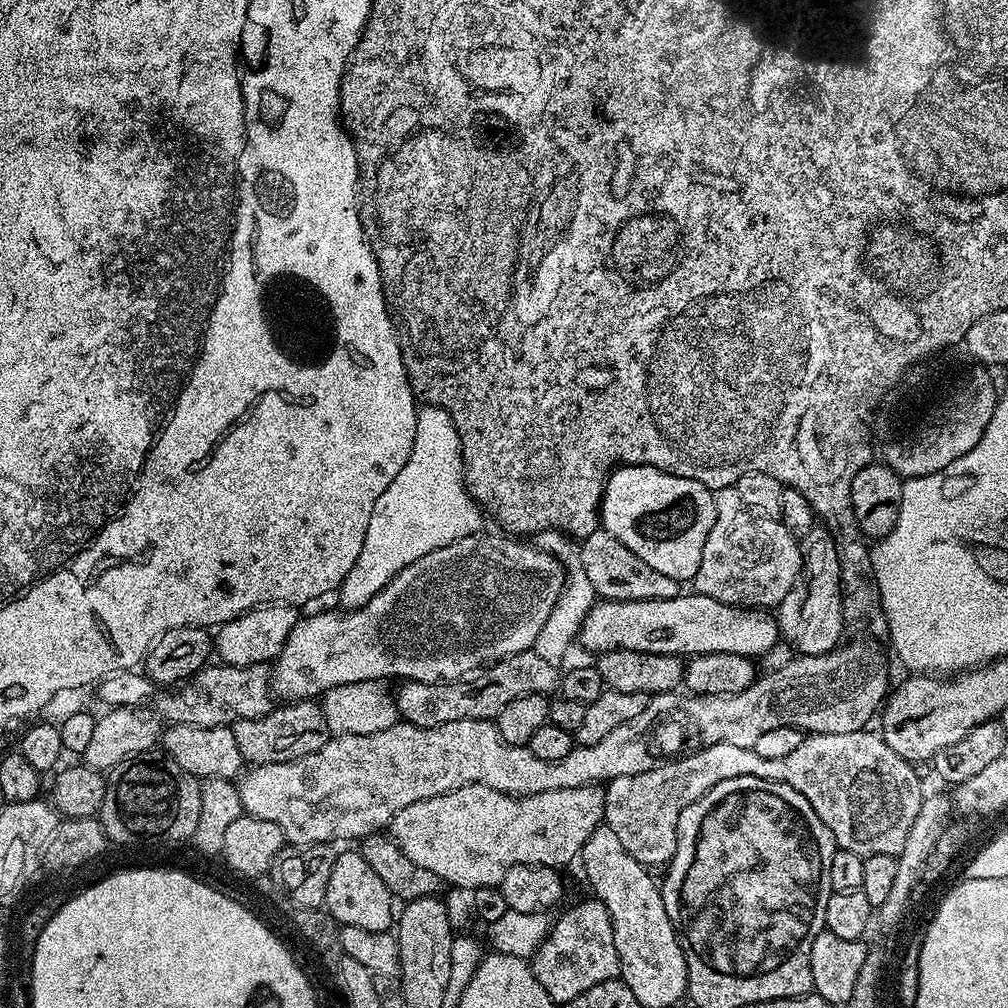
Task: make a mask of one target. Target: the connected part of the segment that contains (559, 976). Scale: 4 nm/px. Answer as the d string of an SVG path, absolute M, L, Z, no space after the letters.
M587 899L554 920L548 937L530 958L534 978L542 982L542 990L550 994L556 1006L563 1006L570 998L578 998L578 994L590 990L590 986L598 986L598 982L615 980L620 975L610 914L602 901Z

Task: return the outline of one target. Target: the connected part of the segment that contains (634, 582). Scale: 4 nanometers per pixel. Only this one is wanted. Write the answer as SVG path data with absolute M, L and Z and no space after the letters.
M597 530L579 541L578 551L586 579L600 600L672 600L681 595L681 581L666 578L666 574L658 574L658 570L646 566L646 562L642 562L634 550L626 550L614 534Z

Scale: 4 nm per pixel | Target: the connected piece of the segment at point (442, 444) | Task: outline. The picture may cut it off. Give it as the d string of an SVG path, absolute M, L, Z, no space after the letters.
M433 404L417 407L410 458L406 458L406 466L398 470L394 482L382 490L382 498L374 502L362 554L358 554L354 570L340 583L339 607L344 610L361 608L403 568L418 562L418 558L426 558L426 554L450 542L458 542L458 538L477 535L483 529L480 527L484 520L485 513L464 484L462 442L454 418Z

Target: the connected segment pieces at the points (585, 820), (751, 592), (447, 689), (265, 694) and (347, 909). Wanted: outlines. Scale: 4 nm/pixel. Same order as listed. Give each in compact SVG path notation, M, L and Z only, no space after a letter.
M485 784L462 786L438 798L426 798L398 810L390 825L391 839L422 870L430 870L445 885L471 890L500 885L506 870L519 864L534 864L541 868L559 869L579 857L582 846L604 819L604 788L583 784L581 788L546 790L529 796L507 796Z
M735 486L715 493L716 517L702 550L702 566L694 581L695 595L733 604L736 608L775 609L790 594L804 564L802 544L776 518L755 515L738 498Z
M529 650L497 660L495 664L489 664L487 668L463 680L452 680L448 684L423 684L409 680L401 683L400 689L395 689L394 699L403 723L433 728L459 720L492 720L502 706L506 706L506 702L514 702L514 698L522 698L522 694L548 696L555 693L560 677L557 665L546 662L546 658L542 658L535 650Z
M223 662L214 664L201 668L191 680L185 680L175 690L169 691L172 692L169 696L160 694L155 697L155 711L168 724L227 728L239 720L262 718L272 711L274 693L268 664L251 664L241 668Z
M359 851L340 852L336 857L334 866L330 870L330 882L326 882L326 898L324 899L324 908L341 926L362 926L362 930L374 930L375 932L386 932L394 924L394 897L392 891L370 870L370 865L366 863L366 858L362 858Z

